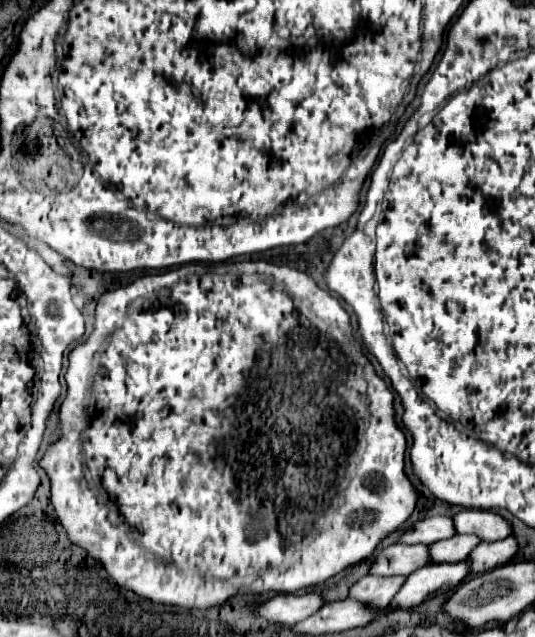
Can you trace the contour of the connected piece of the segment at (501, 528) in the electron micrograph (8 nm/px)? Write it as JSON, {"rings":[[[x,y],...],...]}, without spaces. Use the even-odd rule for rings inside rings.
{"rings":[[[461,510],[455,518],[457,534],[477,534],[485,542],[495,542],[511,536],[511,522],[489,510]]]}

